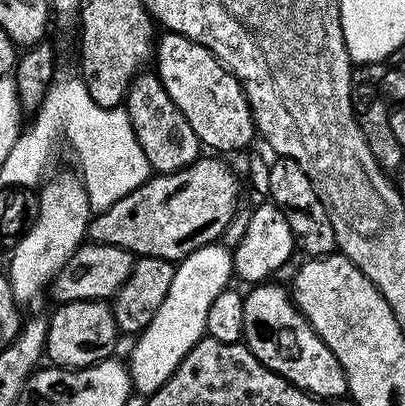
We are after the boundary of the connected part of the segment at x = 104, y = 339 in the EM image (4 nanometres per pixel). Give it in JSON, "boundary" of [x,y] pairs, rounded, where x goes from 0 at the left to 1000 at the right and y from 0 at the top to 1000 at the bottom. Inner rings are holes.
{"boundary":[[[188,739],[141,749],[131,773],[119,776],[121,810],[111,835],[111,877],[123,899],[188,911],[222,906],[249,887],[281,874],[294,820],[279,761],[254,739]]]}

